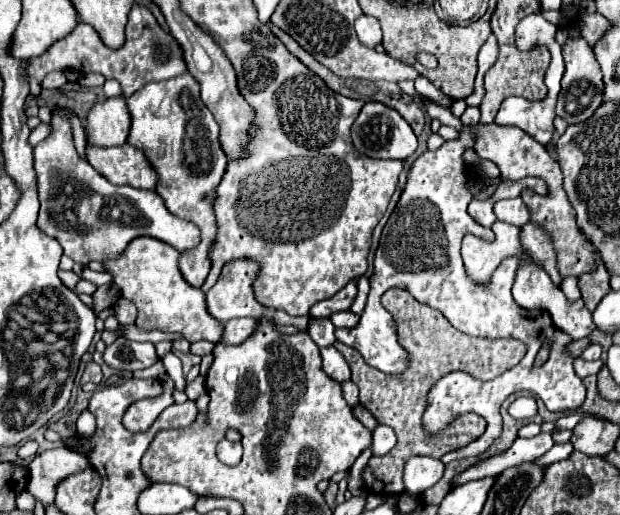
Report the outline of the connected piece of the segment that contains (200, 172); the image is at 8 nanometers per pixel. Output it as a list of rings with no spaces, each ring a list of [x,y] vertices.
[[[189,73],[167,81],[151,81],[147,87],[139,89],[139,93],[127,97],[127,107],[131,113],[129,143],[133,147],[141,147],[147,153],[151,165],[157,169],[157,193],[163,197],[165,207],[173,215],[199,225],[203,233],[203,243],[179,259],[179,269],[185,281],[199,289],[205,283],[211,267],[207,253],[217,233],[213,199],[227,167],[227,157],[217,139],[219,125],[215,123],[211,111],[205,109],[199,97],[199,83]]]

